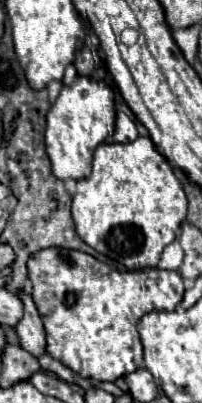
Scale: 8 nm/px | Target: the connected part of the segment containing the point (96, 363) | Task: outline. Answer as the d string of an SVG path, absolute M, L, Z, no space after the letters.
M40 250L32 262L28 262L30 282L32 282L32 298L42 316L46 328L46 352L78 372L82 378L92 378L98 382L114 382L138 368L144 366L142 342L138 336L138 320L152 310L174 310L184 296L182 276L174 270L160 268L144 268L144 270L126 270L120 272L98 258L78 252L78 250Z

